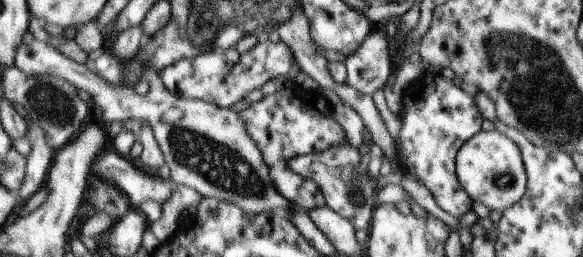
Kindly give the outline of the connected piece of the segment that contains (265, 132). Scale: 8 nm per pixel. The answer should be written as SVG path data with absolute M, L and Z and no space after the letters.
M288 82L281 90L263 96L258 102L239 112L239 116L243 117L247 132L250 132L262 149L263 160L266 160L271 180L275 181L279 192L282 192L291 204L304 211L314 211L315 208L327 205L326 196L319 184L291 168L291 160L298 159L305 153L323 152L325 148L339 146L347 136L322 89L308 91L297 83Z

